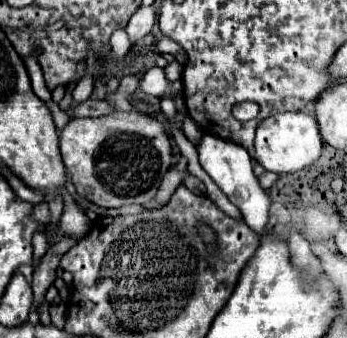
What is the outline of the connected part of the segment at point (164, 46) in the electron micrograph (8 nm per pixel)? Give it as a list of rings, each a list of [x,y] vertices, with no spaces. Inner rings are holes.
[[[158,34],[156,40],[154,40],[154,48],[156,48],[158,52],[162,52],[162,54],[166,54],[166,52],[174,54],[176,60],[178,60],[182,66],[186,64],[186,52],[184,52],[172,38],[168,38],[168,36],[164,36],[164,34]]]

